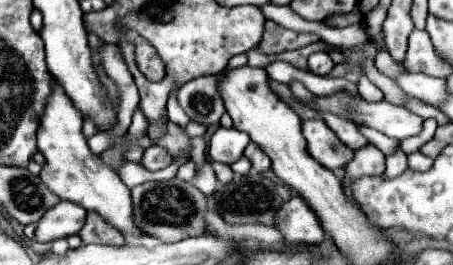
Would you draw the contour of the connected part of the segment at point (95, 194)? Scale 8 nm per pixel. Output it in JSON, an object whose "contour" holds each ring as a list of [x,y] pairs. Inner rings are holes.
{"contour":[[[55,84],[47,98],[47,106],[37,130],[37,148],[45,158],[39,178],[61,200],[75,202],[87,212],[97,212],[113,228],[141,238],[143,230],[137,230],[137,224],[133,224],[131,190],[121,182],[115,170],[109,170],[109,166],[105,166],[105,162],[101,162],[101,158],[89,150],[87,140],[81,132],[81,124],[83,114],[73,106],[61,84]]]}

